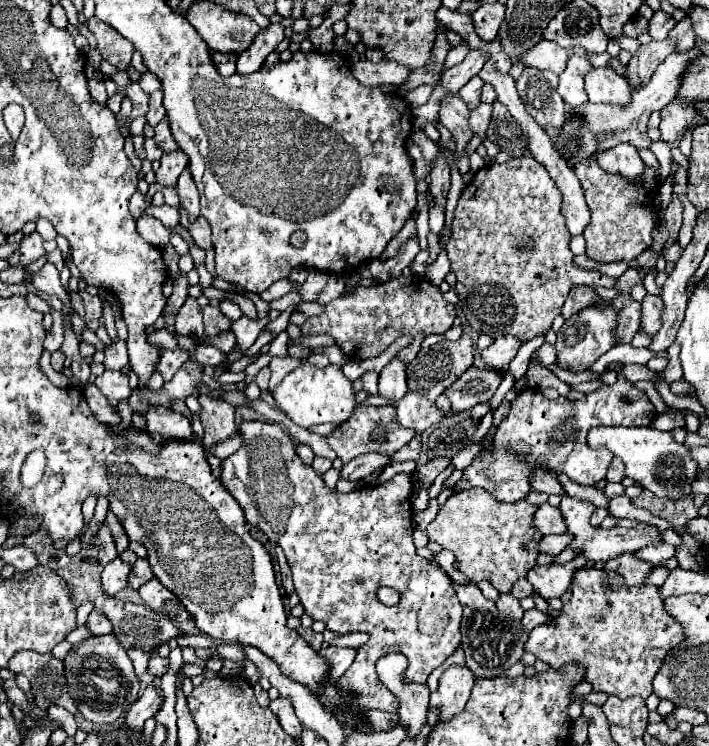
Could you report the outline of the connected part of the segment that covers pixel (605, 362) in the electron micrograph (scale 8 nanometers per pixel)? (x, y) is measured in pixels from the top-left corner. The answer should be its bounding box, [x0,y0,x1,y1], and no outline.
[588,344,665,373]

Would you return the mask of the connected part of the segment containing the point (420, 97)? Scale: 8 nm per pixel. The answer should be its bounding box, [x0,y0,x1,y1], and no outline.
[405,85,434,108]

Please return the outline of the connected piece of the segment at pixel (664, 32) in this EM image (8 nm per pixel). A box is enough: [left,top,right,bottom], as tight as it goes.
[650,10,676,40]

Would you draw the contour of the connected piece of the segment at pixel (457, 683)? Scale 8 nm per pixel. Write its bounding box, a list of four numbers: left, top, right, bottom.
[430,666,474,722]

